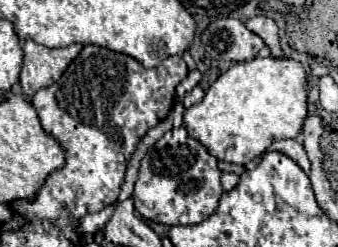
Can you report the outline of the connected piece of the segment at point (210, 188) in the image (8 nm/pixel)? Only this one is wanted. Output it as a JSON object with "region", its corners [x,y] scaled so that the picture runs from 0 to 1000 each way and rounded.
{"region":[[[547,514],[494,530],[417,644],[411,717],[399,733],[399,846],[459,903],[482,911],[577,911],[607,895],[648,830],[660,781],[654,692],[642,644],[571,555]]]}

